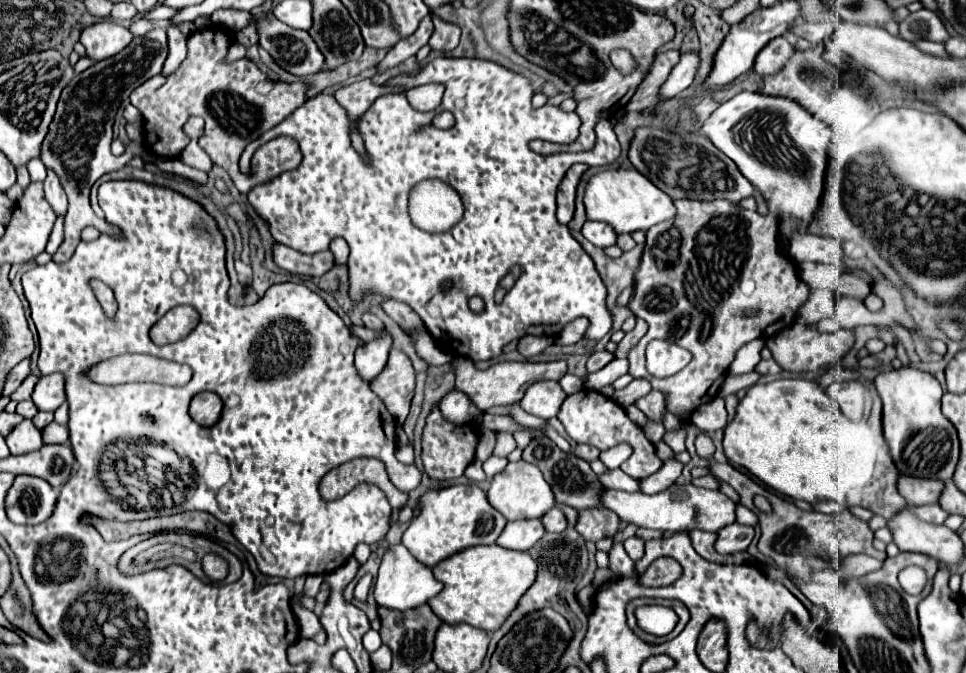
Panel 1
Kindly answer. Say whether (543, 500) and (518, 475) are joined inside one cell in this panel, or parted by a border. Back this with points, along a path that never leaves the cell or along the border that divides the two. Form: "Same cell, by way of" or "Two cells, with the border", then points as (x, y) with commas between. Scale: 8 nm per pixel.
Same cell, by way of (534, 485)

